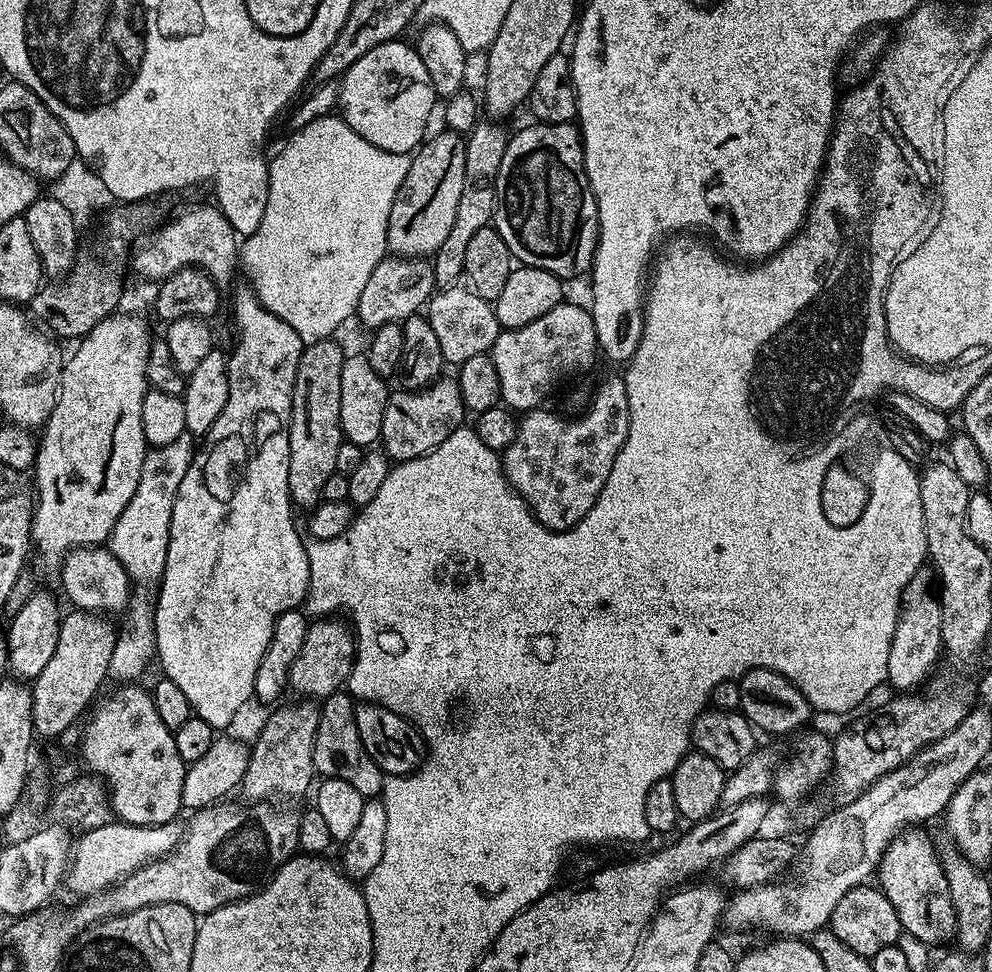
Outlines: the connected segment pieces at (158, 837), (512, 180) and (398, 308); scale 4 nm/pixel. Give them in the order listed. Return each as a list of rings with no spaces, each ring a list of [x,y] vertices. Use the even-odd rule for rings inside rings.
[[[113,822],[106,826],[87,829],[81,840],[75,841],[70,853],[70,863],[66,869],[66,888],[76,898],[87,898],[113,887],[131,874],[146,866],[152,860],[172,853],[178,846],[182,835],[179,823],[160,824],[156,828],[150,826],[134,826],[123,822]]]
[[[532,122],[529,128],[524,128],[521,132],[512,132],[508,137],[506,154],[502,154],[502,166],[498,166],[498,178],[496,179],[496,210],[492,214],[492,224],[498,234],[502,234],[502,242],[510,246],[513,257],[521,265],[530,268],[541,268],[550,270],[550,274],[567,278],[567,276],[580,276],[589,271],[592,267],[592,259],[596,253],[596,239],[600,233],[598,226],[598,206],[592,193],[592,187],[588,181],[588,175],[584,169],[584,145],[582,137],[575,123],[571,124],[542,124]]]
[[[389,255],[382,262],[378,262],[378,266],[374,266],[374,274],[370,274],[366,281],[362,298],[358,298],[355,319],[361,320],[368,330],[387,324],[400,324],[417,315],[432,299],[437,288],[436,275],[427,259]]]

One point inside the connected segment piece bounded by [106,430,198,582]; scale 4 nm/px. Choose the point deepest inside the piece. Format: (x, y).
(140, 538)

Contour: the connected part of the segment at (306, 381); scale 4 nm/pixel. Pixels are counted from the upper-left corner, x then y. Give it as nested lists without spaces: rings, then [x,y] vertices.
[[[329,338],[307,345],[304,353],[302,354],[302,358],[298,362],[298,374],[296,375],[294,390],[292,391],[292,417],[290,418],[290,478],[288,479],[292,502],[297,509],[304,508],[303,510],[311,510],[315,508],[317,504],[321,503],[322,486],[325,484],[326,478],[330,478],[330,474],[334,474],[336,472],[338,446],[345,443],[344,432],[340,429],[340,411],[342,410],[342,366],[344,365],[346,349],[344,349],[338,341],[339,339]]]

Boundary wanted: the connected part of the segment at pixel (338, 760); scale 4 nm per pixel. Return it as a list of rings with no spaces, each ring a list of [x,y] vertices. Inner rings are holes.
[[[341,690],[329,696],[319,705],[317,734],[314,736],[313,766],[324,778],[342,778],[342,782],[350,782],[358,794],[366,798],[376,798],[383,793],[386,774],[366,754],[366,746],[362,746],[362,734],[358,734],[356,721],[356,704],[347,691]]]

